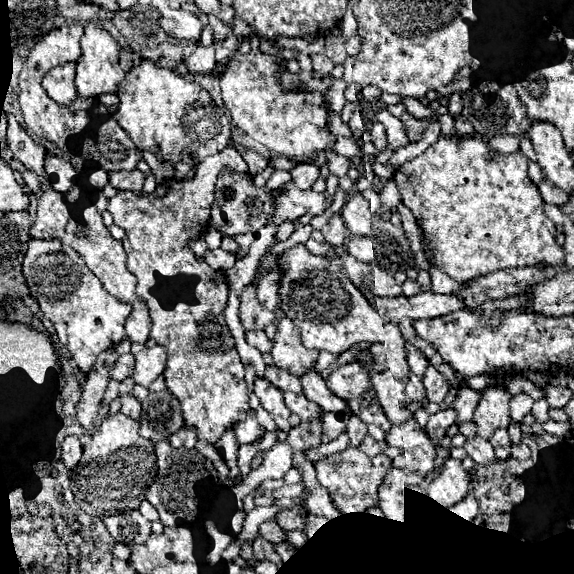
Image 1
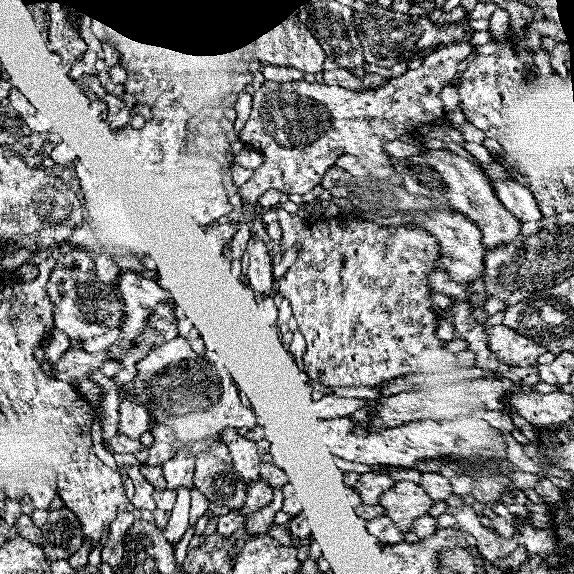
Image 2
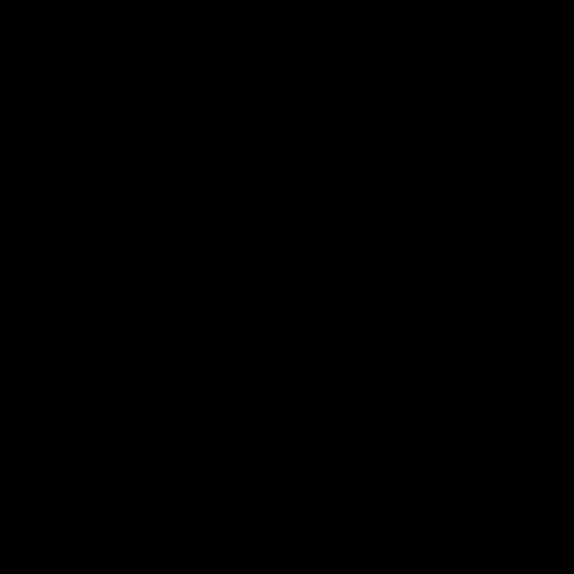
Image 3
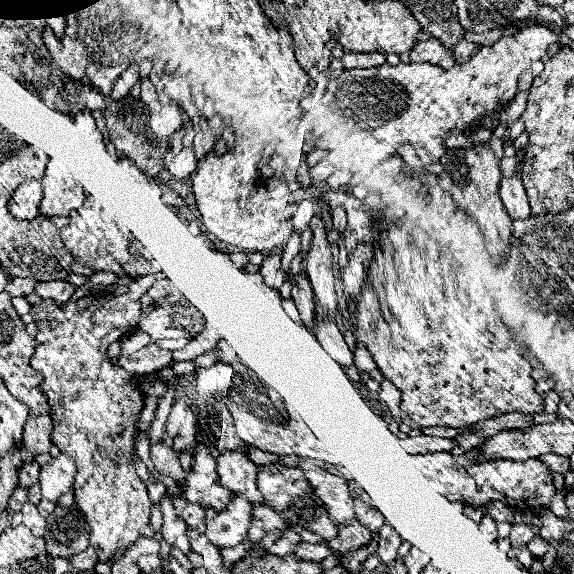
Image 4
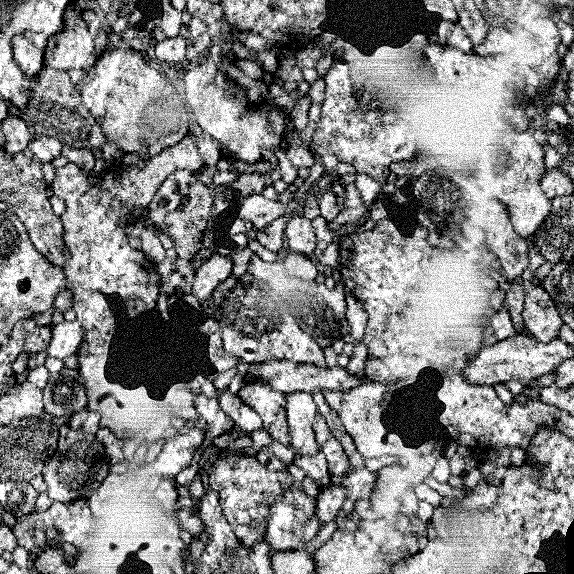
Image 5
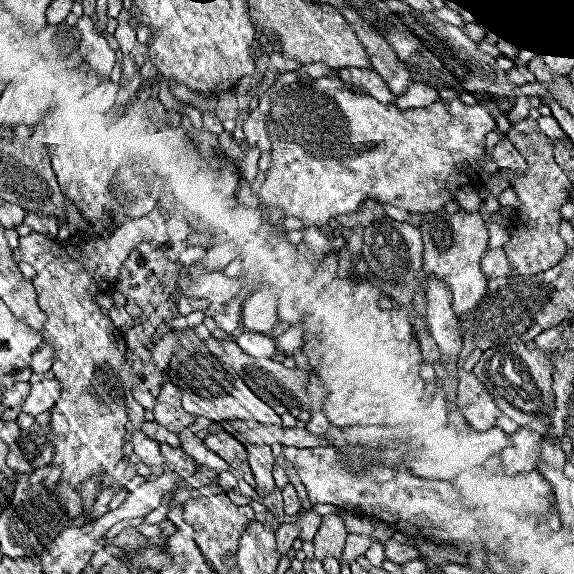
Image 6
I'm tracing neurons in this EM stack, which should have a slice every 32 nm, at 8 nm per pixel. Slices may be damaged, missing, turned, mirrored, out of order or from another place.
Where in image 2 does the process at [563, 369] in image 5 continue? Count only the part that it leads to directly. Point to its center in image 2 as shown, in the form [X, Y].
[558, 373]

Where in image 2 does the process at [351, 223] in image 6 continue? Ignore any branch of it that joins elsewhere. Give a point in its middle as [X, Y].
[338, 177]

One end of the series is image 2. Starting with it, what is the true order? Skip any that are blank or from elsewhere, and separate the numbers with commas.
2, 4, 1, 6, 5

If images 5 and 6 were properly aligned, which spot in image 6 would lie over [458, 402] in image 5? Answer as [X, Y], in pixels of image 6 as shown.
[401, 491]

